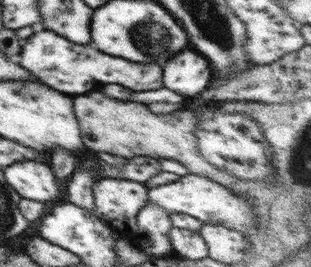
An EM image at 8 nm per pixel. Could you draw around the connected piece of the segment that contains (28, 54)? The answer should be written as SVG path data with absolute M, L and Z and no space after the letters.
M37 28L34 34L23 40L23 49L16 58L21 67L48 85L71 97L100 91L107 84L119 84L133 91L155 91L161 89L161 65L137 65L119 57L109 57L93 47L85 47L61 37L53 31Z

